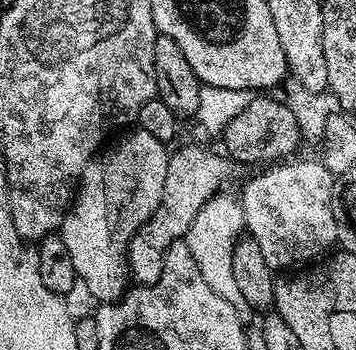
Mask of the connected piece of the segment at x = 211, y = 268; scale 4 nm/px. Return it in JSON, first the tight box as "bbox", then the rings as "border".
{"bbox":[186,193,254,325],"border":[[[217,193],[214,197],[210,197],[202,205],[202,209],[198,209],[198,217],[194,217],[190,225],[186,242],[191,255],[194,256],[194,261],[198,261],[202,281],[206,281],[206,285],[210,285],[210,289],[214,289],[214,293],[218,293],[222,301],[231,305],[234,313],[238,313],[238,321],[248,325],[254,318],[254,312],[250,305],[246,305],[234,278],[234,245],[246,231],[244,214],[239,198],[235,194],[224,194]]]}

